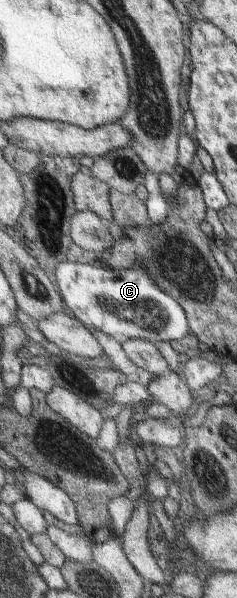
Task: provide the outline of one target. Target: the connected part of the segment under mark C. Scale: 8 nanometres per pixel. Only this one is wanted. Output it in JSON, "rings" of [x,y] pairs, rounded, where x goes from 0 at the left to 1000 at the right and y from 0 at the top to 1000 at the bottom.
{"rings":[[[245,438],[215,452],[241,490],[354,547],[397,548],[494,569],[565,565],[633,574],[759,569],[797,555],[776,518],[692,492],[599,445],[477,452],[443,441]]]}

